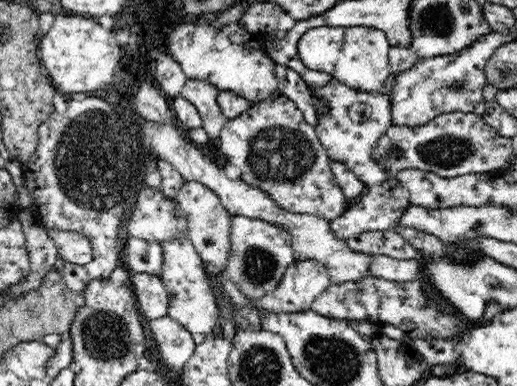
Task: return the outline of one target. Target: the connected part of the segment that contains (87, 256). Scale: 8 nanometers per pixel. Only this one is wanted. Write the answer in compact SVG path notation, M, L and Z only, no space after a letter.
M44 226L49 238L55 243L58 256L73 264L87 264L93 258L90 240L81 233L51 230Z

